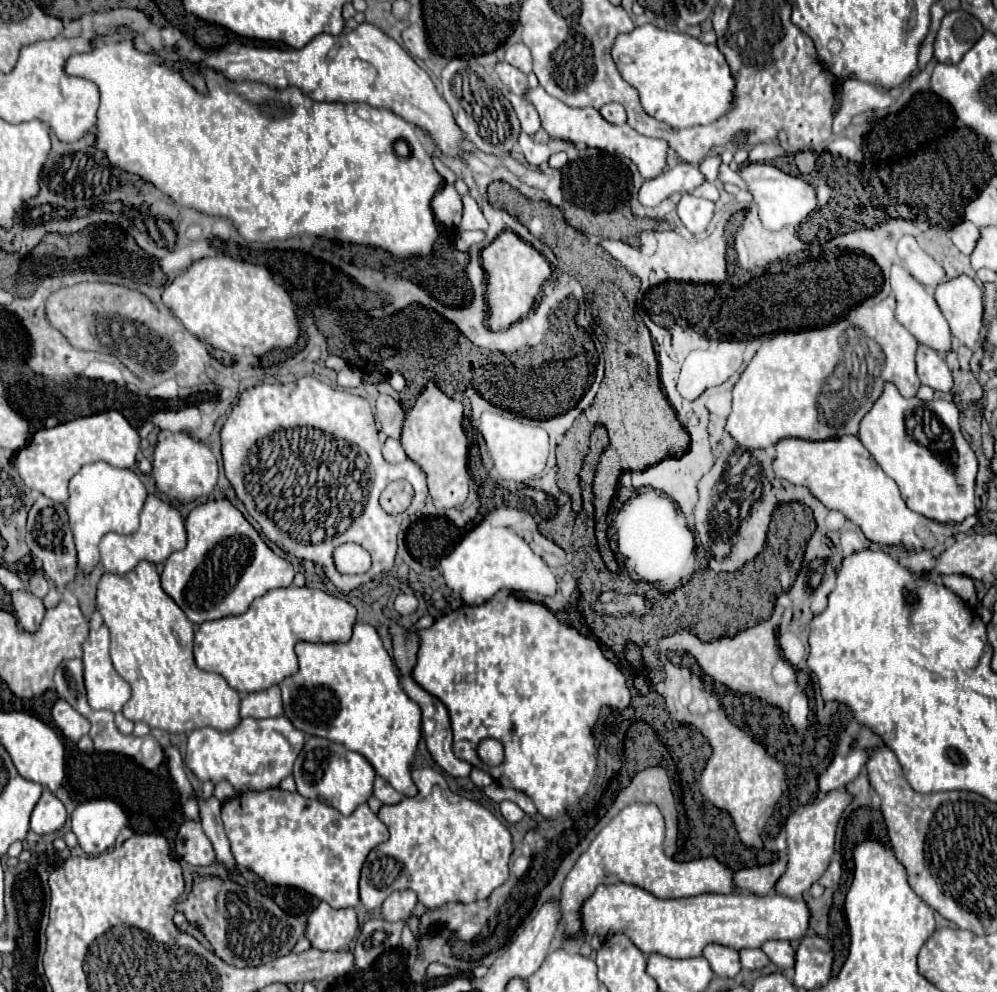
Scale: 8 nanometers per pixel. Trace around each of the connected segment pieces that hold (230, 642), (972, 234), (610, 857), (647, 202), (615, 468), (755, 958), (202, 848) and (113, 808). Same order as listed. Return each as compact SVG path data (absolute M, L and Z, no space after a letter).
M274 588L268 590L264 596L256 598L248 612L240 616L226 616L220 620L212 622L202 622L194 634L194 658L198 658L198 668L216 672L226 678L226 682L242 692L258 692L266 690L272 684L282 682L286 676L292 676L298 670L296 664L296 654L294 654L294 644L296 640L306 640L306 642L346 642L352 636L352 626L356 622L356 608L332 594L326 594L316 588Z
M962 218L956 224L952 224L948 228L948 234L950 234L952 244L964 254L970 254L974 250L976 240L978 240L978 228L972 222L968 222L966 218Z
M632 804L624 808L594 838L590 848L578 858L576 866L564 880L560 908L564 918L564 934L574 936L580 930L580 906L596 890L598 884L634 884L642 886L656 898L686 898L704 892L732 894L736 892L734 874L714 856L692 862L676 862L664 854L664 820L654 804Z
M678 162L674 168L666 170L658 178L646 180L640 188L638 200L644 206L658 206L662 200L670 198L672 194L692 192L702 182L704 182L704 176L696 166L688 162Z
M492 182L488 186L488 194L490 194L492 204L500 208L508 206L506 210L514 214L520 222L524 222L524 226L528 226L532 218L540 218L544 224L544 232L540 234L540 240L546 246L550 246L552 252L556 254L558 270L574 276L586 292L586 302L596 322L596 338L600 340L602 350L604 350L606 372L600 384L600 392L596 394L596 400L576 418L576 424L572 424L572 428L564 434L564 438L556 446L556 458L558 458L556 484L560 486L562 492L566 492L572 498L572 508L574 512L578 512L582 508L578 472L582 468L582 460L588 450L590 430L594 428L596 422L604 424L610 436L610 442L608 442L608 448L602 452L602 458L596 466L596 476L592 482L594 520L596 520L596 540L598 540L600 556L608 570L618 572L618 564L606 540L606 514L616 490L618 476L624 470L644 470L644 466L656 464L658 460L666 456L682 456L690 442L688 432L678 422L670 402L664 398L664 392L658 380L658 360L654 354L652 338L648 328L638 318L635 311L636 295L640 292L640 280L634 274L630 274L616 258L612 258L598 242L590 240L584 232L572 228L564 220L560 208L542 200L528 200L506 182Z
M744 948L744 950L740 950L738 954L740 954L742 968L748 968L748 970L760 970L760 968L764 968L764 966L770 962L768 956L766 956L760 948L754 948L754 950Z
M184 818L174 840L176 858L184 858L194 866L208 866L214 860L214 848L196 820Z
M88 800L74 808L72 832L86 854L100 854L116 842L128 818L114 800Z

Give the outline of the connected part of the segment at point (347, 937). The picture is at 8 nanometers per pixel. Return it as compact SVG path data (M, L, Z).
M320 902L310 914L306 936L318 950L342 950L358 932L358 918L352 908L332 908Z

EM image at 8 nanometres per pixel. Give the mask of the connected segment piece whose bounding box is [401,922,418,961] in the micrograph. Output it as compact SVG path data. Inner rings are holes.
M405 922L401 935L401 946L409 953L409 960L416 956L418 942L413 936L407 922Z

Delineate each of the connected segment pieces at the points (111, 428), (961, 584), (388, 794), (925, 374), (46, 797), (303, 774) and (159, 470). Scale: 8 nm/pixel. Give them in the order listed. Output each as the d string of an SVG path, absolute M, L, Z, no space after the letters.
M110 410L102 414L74 418L54 428L42 428L34 432L30 442L16 454L16 470L28 488L42 492L50 500L66 502L68 480L84 464L102 460L118 468L132 468L136 464L138 448L140 448L138 432L126 422L126 418L120 412Z
M940 576L940 582L950 588L954 594L958 594L972 610L976 608L976 590L974 590L974 584L968 576Z
M376 776L374 780L374 796L382 802L382 804L396 804L402 800L402 794L396 792L384 778Z
M918 344L916 368L922 384L928 384L930 388L940 392L950 392L952 372L938 352L932 352L932 348L924 348L924 344Z
M44 790L32 812L30 828L38 834L48 834L48 832L60 830L64 826L64 822L66 822L64 804L52 792Z
M310 736L306 740L300 756L296 758L292 776L296 780L296 788L302 796L320 798L322 802L334 806L338 812L348 816L354 812L354 808L358 804L366 802L368 796L372 794L372 780L374 780L376 772L368 764L368 760L364 756L360 756L358 752L352 752L332 740Z
M160 430L158 432L158 442L154 450L154 460L152 460L152 474L150 478L156 482L158 490L164 492L168 498L176 498L180 502L190 502L198 496L204 496L214 490L218 482L218 462L212 450L202 444L200 440L192 438L186 432L168 432Z

